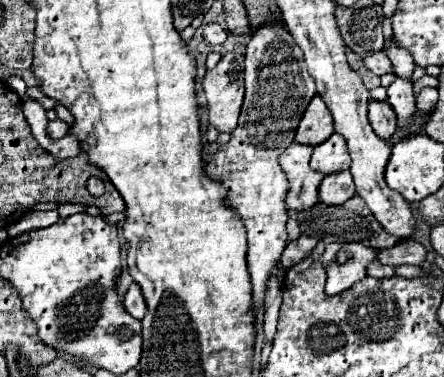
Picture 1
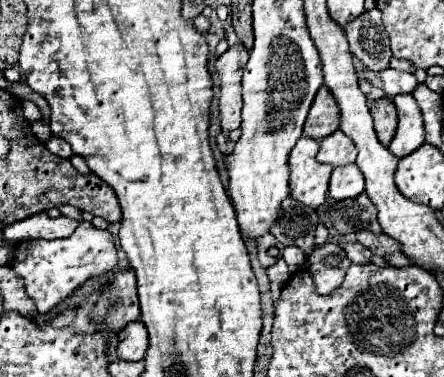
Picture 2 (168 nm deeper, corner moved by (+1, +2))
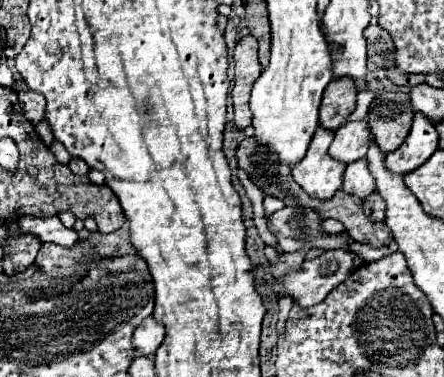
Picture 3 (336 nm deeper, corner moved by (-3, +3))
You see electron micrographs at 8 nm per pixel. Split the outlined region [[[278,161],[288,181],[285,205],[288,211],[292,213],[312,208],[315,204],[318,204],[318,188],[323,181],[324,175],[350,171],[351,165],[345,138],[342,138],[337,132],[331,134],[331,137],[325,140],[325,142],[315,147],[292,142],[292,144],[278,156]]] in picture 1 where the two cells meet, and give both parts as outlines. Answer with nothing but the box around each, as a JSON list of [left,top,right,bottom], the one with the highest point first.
[[310,132,350,174],[278,142,324,213]]

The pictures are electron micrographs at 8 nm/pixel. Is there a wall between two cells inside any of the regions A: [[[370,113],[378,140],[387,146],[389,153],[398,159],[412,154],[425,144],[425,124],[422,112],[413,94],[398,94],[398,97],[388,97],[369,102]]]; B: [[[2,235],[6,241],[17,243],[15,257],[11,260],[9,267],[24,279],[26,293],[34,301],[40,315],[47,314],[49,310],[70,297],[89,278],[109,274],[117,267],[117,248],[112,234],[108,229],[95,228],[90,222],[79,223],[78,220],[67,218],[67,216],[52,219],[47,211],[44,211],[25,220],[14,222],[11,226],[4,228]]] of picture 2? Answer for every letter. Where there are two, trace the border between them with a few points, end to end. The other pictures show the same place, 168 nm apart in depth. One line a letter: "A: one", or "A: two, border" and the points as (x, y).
A: two, border (393, 99), (397, 113), (397, 123), (393, 137), (387, 147)
B: two, border (79, 223), (71, 235), (67, 237), (50, 240), (36, 238), (17, 243)

